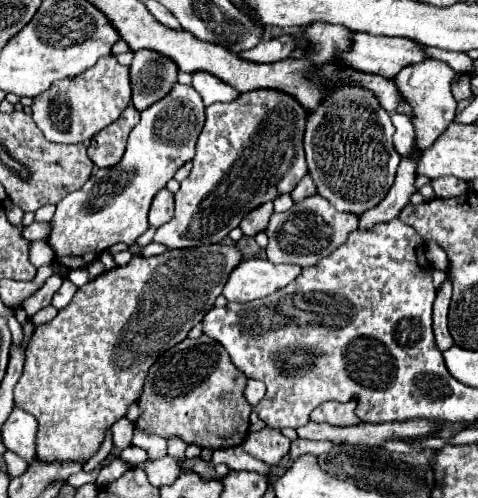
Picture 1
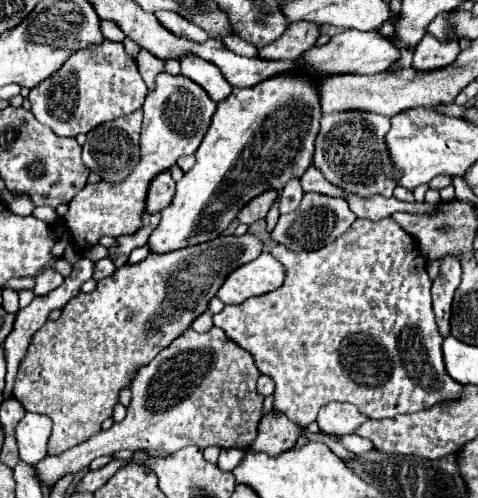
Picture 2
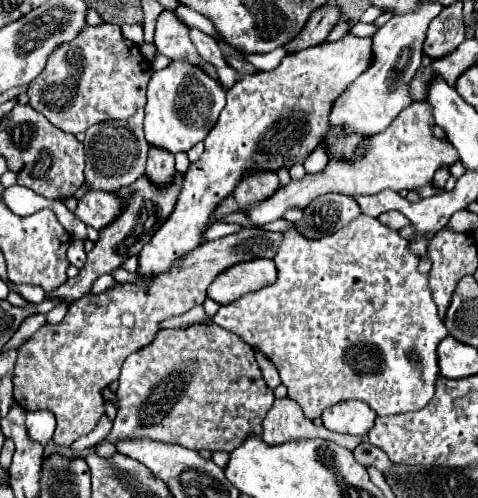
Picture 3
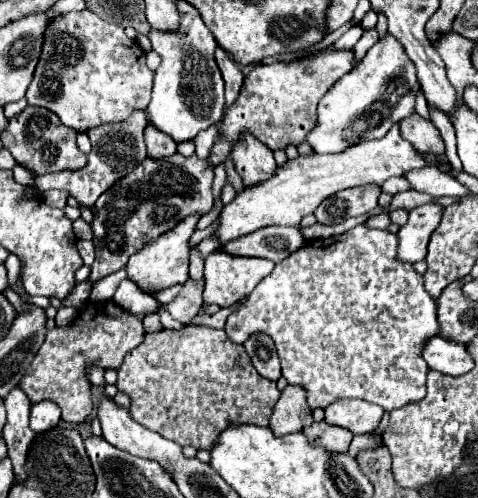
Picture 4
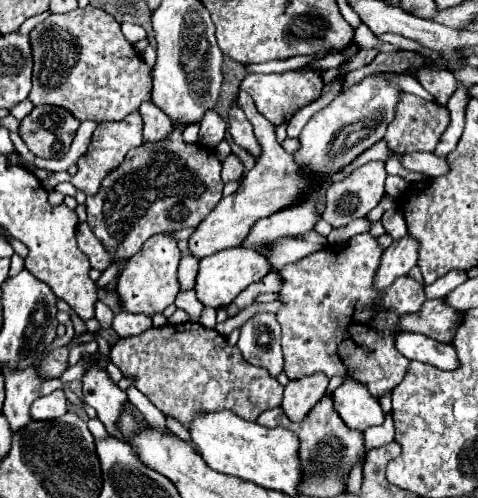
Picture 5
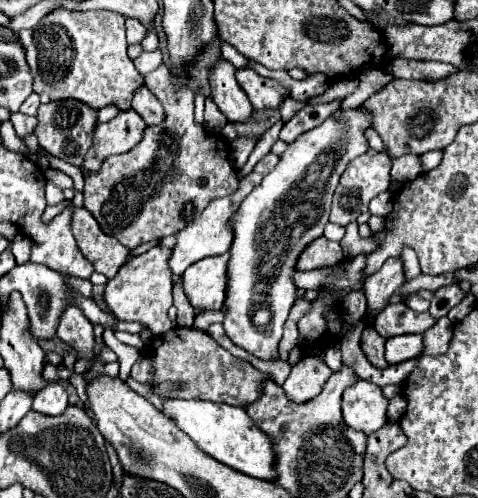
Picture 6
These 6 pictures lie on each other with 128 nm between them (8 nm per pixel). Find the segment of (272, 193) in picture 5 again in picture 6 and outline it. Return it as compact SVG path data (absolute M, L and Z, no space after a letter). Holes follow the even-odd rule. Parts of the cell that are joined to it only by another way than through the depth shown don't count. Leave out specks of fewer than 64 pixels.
M268 152L268 154L254 166L254 170L252 170L246 178L240 180L240 186L238 186L238 190L236 190L232 196L224 196L224 198L220 198L220 200L212 200L212 204L208 204L208 208L200 214L200 218L198 218L194 224L190 224L188 228L184 228L184 230L180 230L180 232L176 234L178 242L176 242L176 246L174 246L174 250L172 250L172 258L170 258L170 262L168 262L168 264L170 264L170 270L172 270L176 276L182 274L190 264L194 264L194 262L198 262L198 260L202 260L202 258L218 256L218 254L224 254L224 252L230 250L230 244L232 244L232 240L234 240L232 226L230 226L232 216L234 216L236 210L240 208L242 200L244 200L244 198L262 182L262 178L278 164L278 160L280 160L280 156Z

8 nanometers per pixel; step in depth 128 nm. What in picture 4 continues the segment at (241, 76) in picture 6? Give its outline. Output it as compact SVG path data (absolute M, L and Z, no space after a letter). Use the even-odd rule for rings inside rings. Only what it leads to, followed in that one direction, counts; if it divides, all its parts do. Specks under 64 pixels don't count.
M326 50L286 64L278 62L270 66L254 66L244 78L240 96L230 108L226 108L224 118L218 124L218 140L210 150L208 164L214 168L224 164L238 138L246 132L266 144L272 152L284 150L290 144L300 146L306 140L306 134L316 126L318 100L338 78L348 74L354 64L354 50Z

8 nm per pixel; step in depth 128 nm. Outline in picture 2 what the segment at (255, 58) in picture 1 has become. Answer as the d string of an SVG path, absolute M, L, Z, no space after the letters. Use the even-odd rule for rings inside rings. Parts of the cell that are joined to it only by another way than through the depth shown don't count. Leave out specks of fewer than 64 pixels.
M290 24L278 40L258 48L258 56L264 60L296 60L316 44L318 34L316 24Z

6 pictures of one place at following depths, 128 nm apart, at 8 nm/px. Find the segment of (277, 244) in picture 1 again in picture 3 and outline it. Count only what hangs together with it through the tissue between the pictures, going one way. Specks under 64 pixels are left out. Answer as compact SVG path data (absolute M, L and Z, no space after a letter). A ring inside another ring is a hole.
M324 194L304 208L304 218L296 222L296 232L318 240L350 224L360 214L358 204L346 194Z

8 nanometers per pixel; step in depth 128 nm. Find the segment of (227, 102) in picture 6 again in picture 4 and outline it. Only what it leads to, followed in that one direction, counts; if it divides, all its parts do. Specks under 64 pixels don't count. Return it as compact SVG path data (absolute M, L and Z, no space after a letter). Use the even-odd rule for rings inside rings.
M244 136L240 144L232 150L232 160L236 172L242 176L244 188L256 186L266 182L276 174L276 162L270 148L264 148L264 144L258 144L256 138Z

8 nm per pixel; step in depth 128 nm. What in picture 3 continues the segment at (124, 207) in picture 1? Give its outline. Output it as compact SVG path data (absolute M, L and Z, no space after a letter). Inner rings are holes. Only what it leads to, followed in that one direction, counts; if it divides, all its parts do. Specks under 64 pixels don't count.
M172 62L160 72L152 72L148 84L148 104L144 118L144 136L150 146L176 152L188 152L194 144L202 142L216 124L224 108L224 88L210 76L192 68L192 64ZM86 192L78 200L74 214L94 230L102 230L120 218L126 200L114 192Z

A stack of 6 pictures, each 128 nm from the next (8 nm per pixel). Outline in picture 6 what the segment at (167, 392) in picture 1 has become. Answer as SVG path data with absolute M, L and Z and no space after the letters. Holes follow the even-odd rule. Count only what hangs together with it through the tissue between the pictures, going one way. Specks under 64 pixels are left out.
M176 326L162 336L154 336L148 346L148 354L152 358L152 370L154 370L152 386L160 386L164 382L180 384L180 390L164 396L166 400L198 398L198 400L224 402L230 406L246 408L246 404L252 404L254 400L260 398L264 390L264 382L272 378L270 374L256 370L248 362L234 358L208 332L196 328Z

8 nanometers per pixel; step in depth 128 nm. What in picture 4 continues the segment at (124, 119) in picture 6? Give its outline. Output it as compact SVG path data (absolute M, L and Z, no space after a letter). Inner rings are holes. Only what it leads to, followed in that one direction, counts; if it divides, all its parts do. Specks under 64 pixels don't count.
M136 110L122 126L110 126L102 124L92 130L88 130L88 138L92 144L92 152L88 154L88 164L80 172L62 172L62 174L52 174L52 176L40 176L40 180L34 180L34 184L46 192L52 188L66 190L70 196L74 196L82 206L94 204L102 192L106 192L112 184L116 184L120 178L128 176L138 164L144 162L146 158L146 144L144 144L144 128L148 126L146 112Z

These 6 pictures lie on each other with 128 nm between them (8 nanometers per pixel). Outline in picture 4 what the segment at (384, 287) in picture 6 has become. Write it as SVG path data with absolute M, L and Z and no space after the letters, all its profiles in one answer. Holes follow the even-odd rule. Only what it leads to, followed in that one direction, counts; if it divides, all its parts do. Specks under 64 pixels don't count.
M424 204L414 210L410 210L408 224L398 232L400 246L398 256L404 262L418 262L426 258L426 246L430 240L430 234L438 228L442 218L442 206L440 204Z

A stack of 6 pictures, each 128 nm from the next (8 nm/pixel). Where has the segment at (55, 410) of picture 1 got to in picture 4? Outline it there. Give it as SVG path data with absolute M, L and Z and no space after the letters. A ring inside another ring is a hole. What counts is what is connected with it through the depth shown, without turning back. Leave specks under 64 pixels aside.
M266 226L248 236L240 236L222 244L218 250L232 254L232 256L254 256L254 258L268 258L272 262L284 260L290 252L304 244L304 236L298 228L292 226ZM188 278L184 284L182 284L182 290L180 294L166 306L158 306L158 310L166 310L172 314L172 318L180 320L182 324L188 324L200 310L200 306L204 304L202 300L202 288L204 288L204 280L192 280ZM114 300L88 302L72 324L64 328L52 328L46 332L40 352L24 372L20 388L26 392L32 404L50 400L60 406L62 420L68 424L84 424L92 418L94 398L92 384L86 374L86 366L98 366L102 370L118 370L126 352L136 348L144 340L144 314L132 314L120 308Z

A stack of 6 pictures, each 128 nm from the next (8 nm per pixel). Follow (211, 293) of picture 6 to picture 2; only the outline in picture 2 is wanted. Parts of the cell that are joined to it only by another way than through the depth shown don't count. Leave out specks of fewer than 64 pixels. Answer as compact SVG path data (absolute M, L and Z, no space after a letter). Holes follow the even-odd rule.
M260 254L256 260L236 268L226 278L218 298L224 304L242 304L252 296L262 296L280 288L284 278L284 266L272 254Z

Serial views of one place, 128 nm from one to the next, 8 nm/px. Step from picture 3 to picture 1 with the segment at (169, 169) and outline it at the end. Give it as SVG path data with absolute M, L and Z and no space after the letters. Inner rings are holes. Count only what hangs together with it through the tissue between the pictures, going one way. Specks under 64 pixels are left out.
M166 188L160 190L156 194L156 198L152 200L152 206L150 206L150 214L148 214L148 220L150 220L150 226L152 228L160 228L162 224L166 224L174 214L174 194L170 194Z

